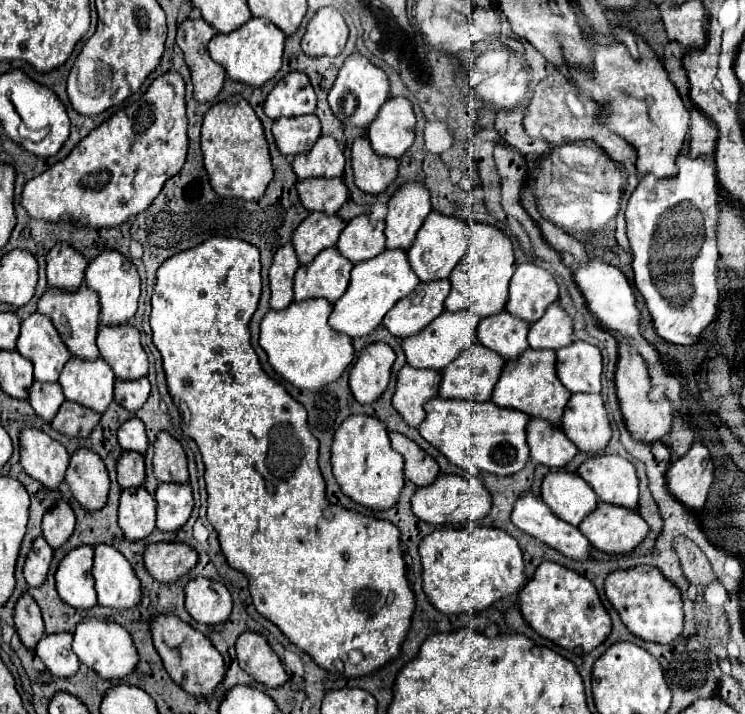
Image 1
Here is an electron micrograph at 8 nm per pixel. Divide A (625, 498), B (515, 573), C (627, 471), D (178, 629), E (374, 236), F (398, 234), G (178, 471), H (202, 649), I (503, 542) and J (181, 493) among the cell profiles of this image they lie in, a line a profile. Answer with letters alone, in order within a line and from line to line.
A C
B I
D H
E
F
G
J

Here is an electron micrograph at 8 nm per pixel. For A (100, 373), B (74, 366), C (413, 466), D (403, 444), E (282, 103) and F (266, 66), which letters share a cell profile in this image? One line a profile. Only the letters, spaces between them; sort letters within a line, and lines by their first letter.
A B
C D
E
F

